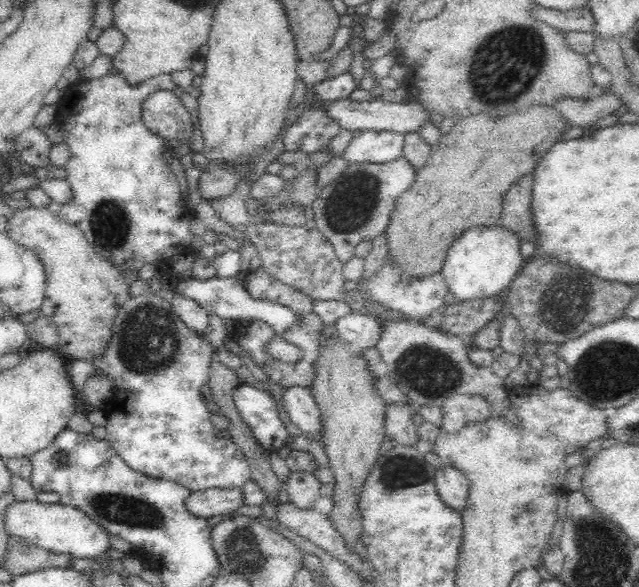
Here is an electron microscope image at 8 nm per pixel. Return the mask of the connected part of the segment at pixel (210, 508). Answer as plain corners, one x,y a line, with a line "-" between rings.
205,489
192,492
185,499
187,512
195,517
211,517
234,511
243,506
243,491
239,489

